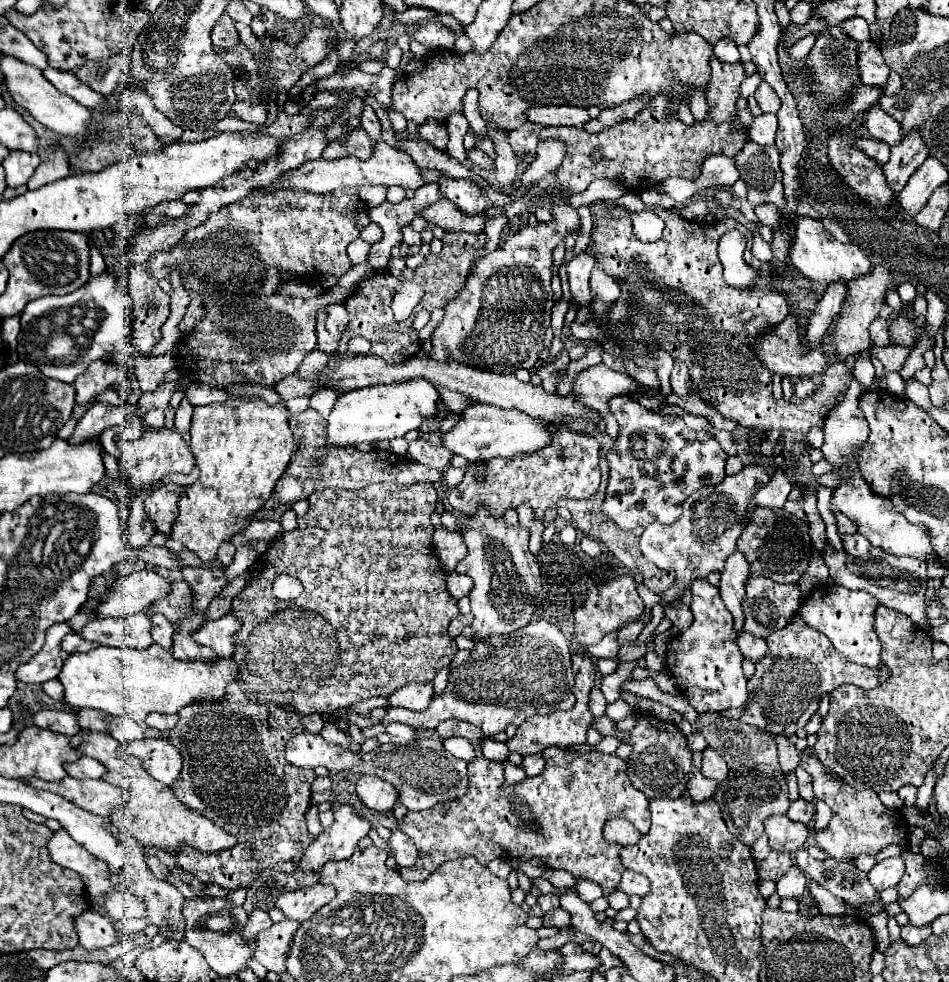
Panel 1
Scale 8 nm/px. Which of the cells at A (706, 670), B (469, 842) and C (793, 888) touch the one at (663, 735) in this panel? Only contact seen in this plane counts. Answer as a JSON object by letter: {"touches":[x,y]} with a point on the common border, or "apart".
{"A":"apart","B":{"touches":[632,783]},"C":"apart"}

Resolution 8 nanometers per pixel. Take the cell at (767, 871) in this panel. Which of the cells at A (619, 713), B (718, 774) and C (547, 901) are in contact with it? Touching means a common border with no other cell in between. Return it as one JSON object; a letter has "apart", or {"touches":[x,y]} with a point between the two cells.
{"A":"apart","B":"apart","C":"apart"}

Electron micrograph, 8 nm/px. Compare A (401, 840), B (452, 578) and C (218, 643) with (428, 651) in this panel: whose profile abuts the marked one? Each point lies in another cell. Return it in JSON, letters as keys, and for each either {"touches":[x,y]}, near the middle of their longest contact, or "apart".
{"A":"apart","B":{"touches":[447,587]},"C":{"touches":[236,617]}}

